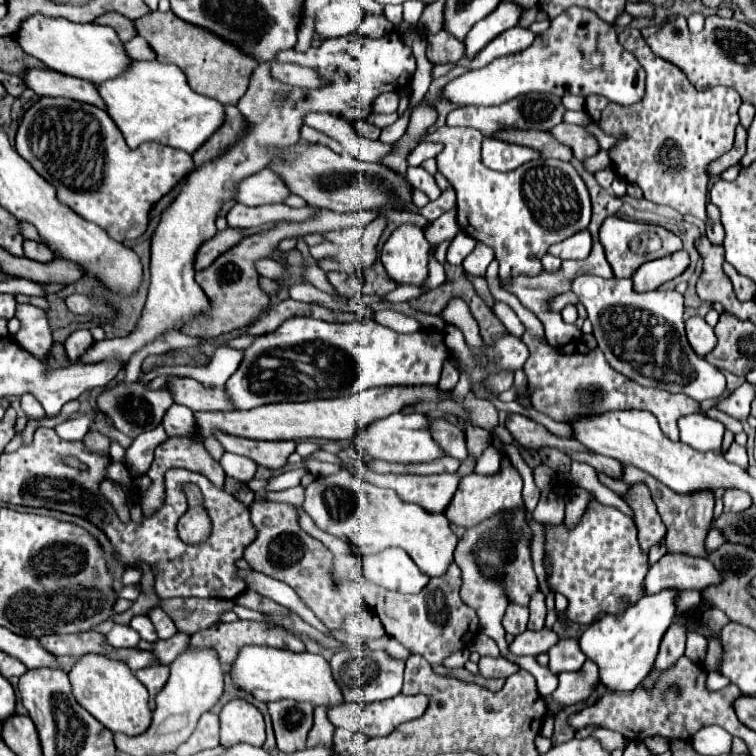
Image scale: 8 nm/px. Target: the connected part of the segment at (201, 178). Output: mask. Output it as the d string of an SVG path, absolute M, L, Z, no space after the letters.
M396 31L386 33L382 39L370 39L352 33L346 37L326 39L320 47L310 47L304 53L286 49L278 53L278 57L280 63L298 63L304 67L312 67L320 73L320 77L328 79L330 83L320 91L304 91L274 81L270 77L268 65L258 65L252 71L248 91L236 105L250 125L246 137L232 145L232 149L228 149L224 157L210 161L208 165L202 165L198 171L190 173L180 193L162 213L160 225L152 237L150 293L138 325L124 339L96 341L94 347L82 357L82 363L100 363L112 357L128 361L140 347L144 347L158 335L170 329L180 331L188 317L206 311L210 303L200 285L196 285L194 281L196 251L204 241L208 241L216 233L214 219L222 203L232 199L236 183L248 177L250 173L262 169L262 153L272 155L272 149L296 145L300 141L300 127L304 125L304 115L312 111L332 113L342 117L344 121L366 119L378 95L386 91L400 91L402 87L410 85L412 75L416 71L412 49L402 41L402 37Z

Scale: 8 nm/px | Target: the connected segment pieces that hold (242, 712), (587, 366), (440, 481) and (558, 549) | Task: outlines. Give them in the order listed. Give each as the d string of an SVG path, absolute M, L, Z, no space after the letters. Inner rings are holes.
M234 699L224 705L220 713L220 743L224 747L242 741L262 747L264 739L264 717L252 703Z
M494 259L488 266L485 279L489 290L496 299L508 303L518 319L524 323L526 333L522 341L530 349L530 357L524 365L524 373L528 377L528 385L534 389L532 403L538 411L550 415L554 421L568 421L570 417L582 417L582 415L596 415L612 409L646 409L656 415L660 429L666 437L672 441L678 441L678 419L682 415L700 413L700 403L692 401L690 397L684 397L682 393L668 393L662 389L646 389L636 385L636 381L624 377L622 373L614 371L608 361L604 359L604 353L600 349L588 349L582 341L572 341L564 347L552 347L544 341L544 329L540 319L524 309L512 293L504 291L498 279L498 262Z
M362 467L360 477L380 485L394 489L406 503L416 503L428 513L444 513L444 509L450 505L460 477L450 473L440 475L380 475L370 471L368 467Z
M596 499L590 501L582 521L572 531L568 531L564 525L556 525L556 527L546 525L544 567L550 563L550 569L552 569L552 575L548 577L548 583L568 599L566 617L574 623L590 625L592 621L596 621L596 617L602 611L616 615L616 613L624 611L626 607L634 605L642 597L642 583L644 583L644 577L648 573L646 561L648 561L648 555L642 553L642 549L638 545L634 521L628 515L624 515L620 509L600 505ZM622 597L628 597L630 601L624 603Z

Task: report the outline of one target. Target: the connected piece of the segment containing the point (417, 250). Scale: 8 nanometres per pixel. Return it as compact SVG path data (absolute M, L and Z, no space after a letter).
M404 223L396 227L384 243L380 261L396 283L422 285L428 277L428 249L430 243L424 237L424 229Z

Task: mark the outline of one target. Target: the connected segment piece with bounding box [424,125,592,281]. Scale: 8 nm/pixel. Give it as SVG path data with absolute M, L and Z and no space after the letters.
M446 125L446 127L440 127L436 133L426 135L424 139L444 143L444 151L436 157L436 161L438 161L438 171L450 181L450 185L458 193L458 225L464 233L468 233L470 237L474 237L480 243L494 249L496 259L500 261L502 281L508 281L508 277L540 273L542 257L546 255L550 245L560 243L566 237L588 227L590 217L592 217L590 193L588 193L588 187L584 185L582 177L570 163L542 157L542 159L528 161L514 171L500 173L500 171L492 171L482 165L482 161L480 161L482 133L476 129Z

